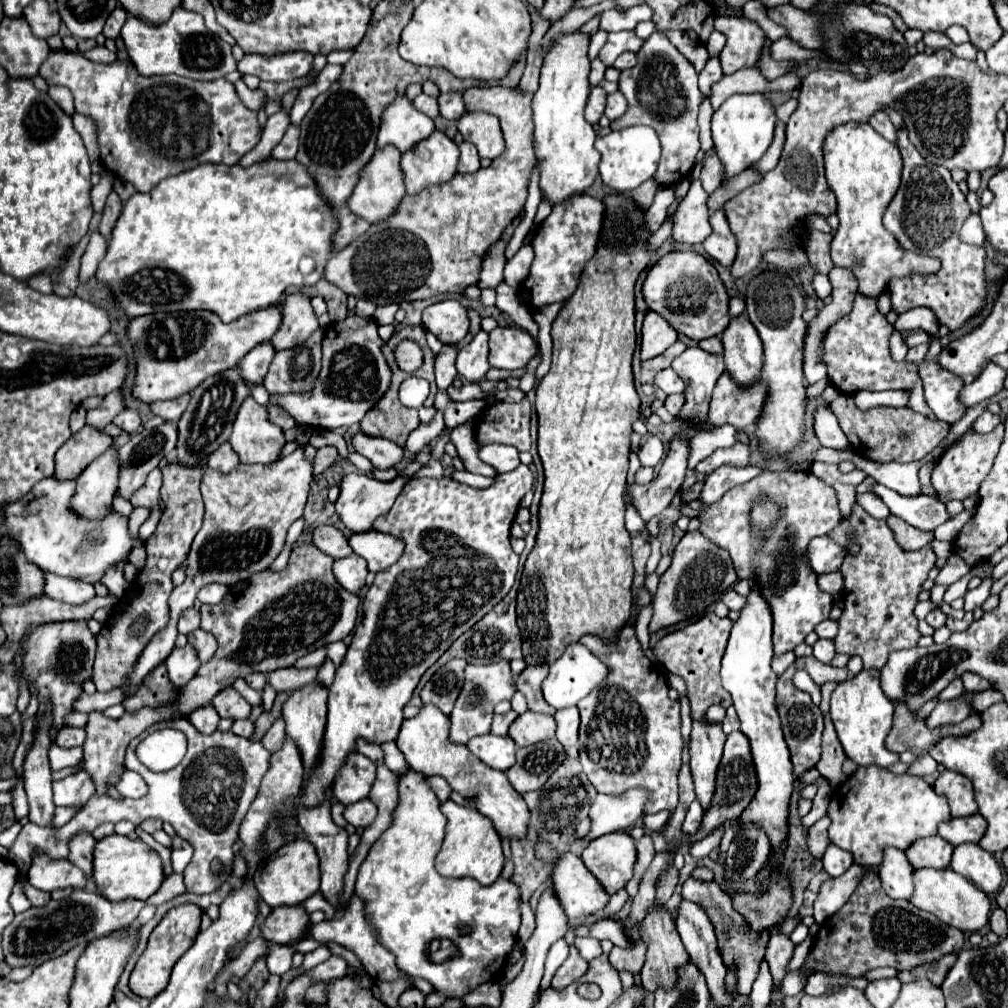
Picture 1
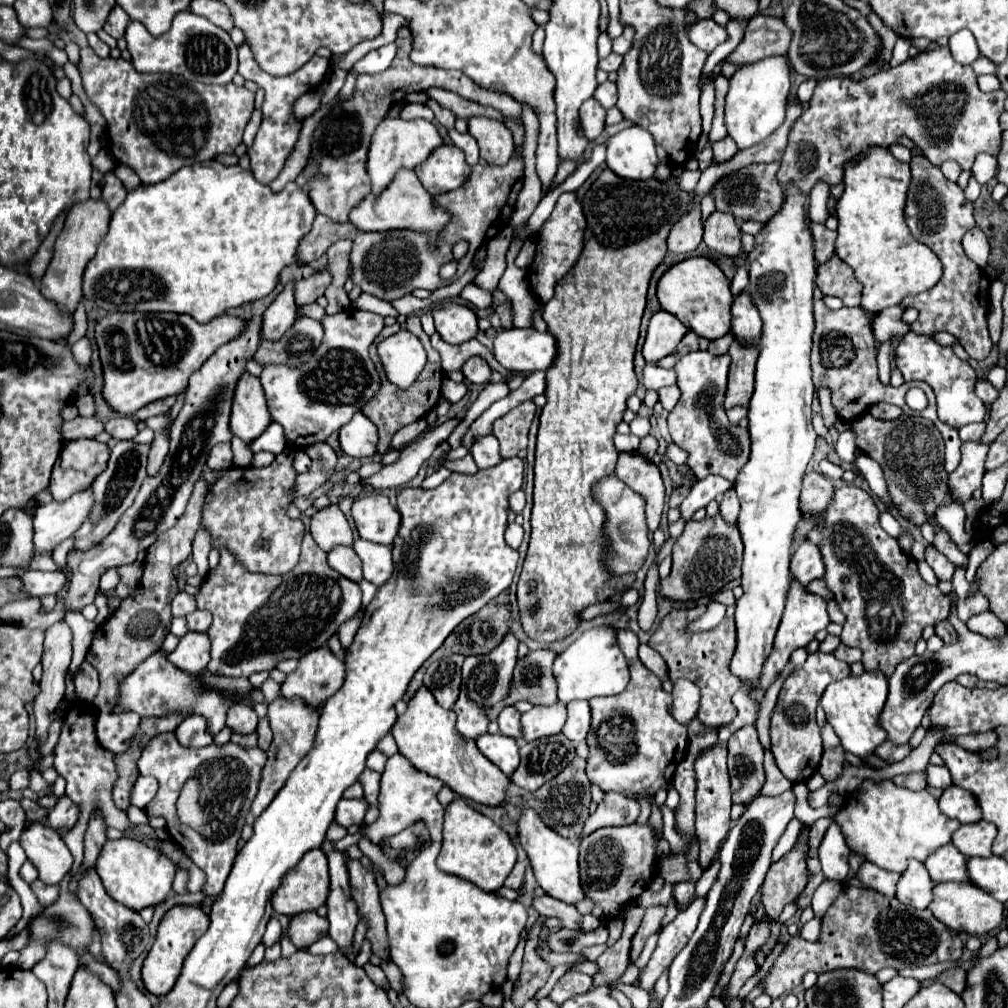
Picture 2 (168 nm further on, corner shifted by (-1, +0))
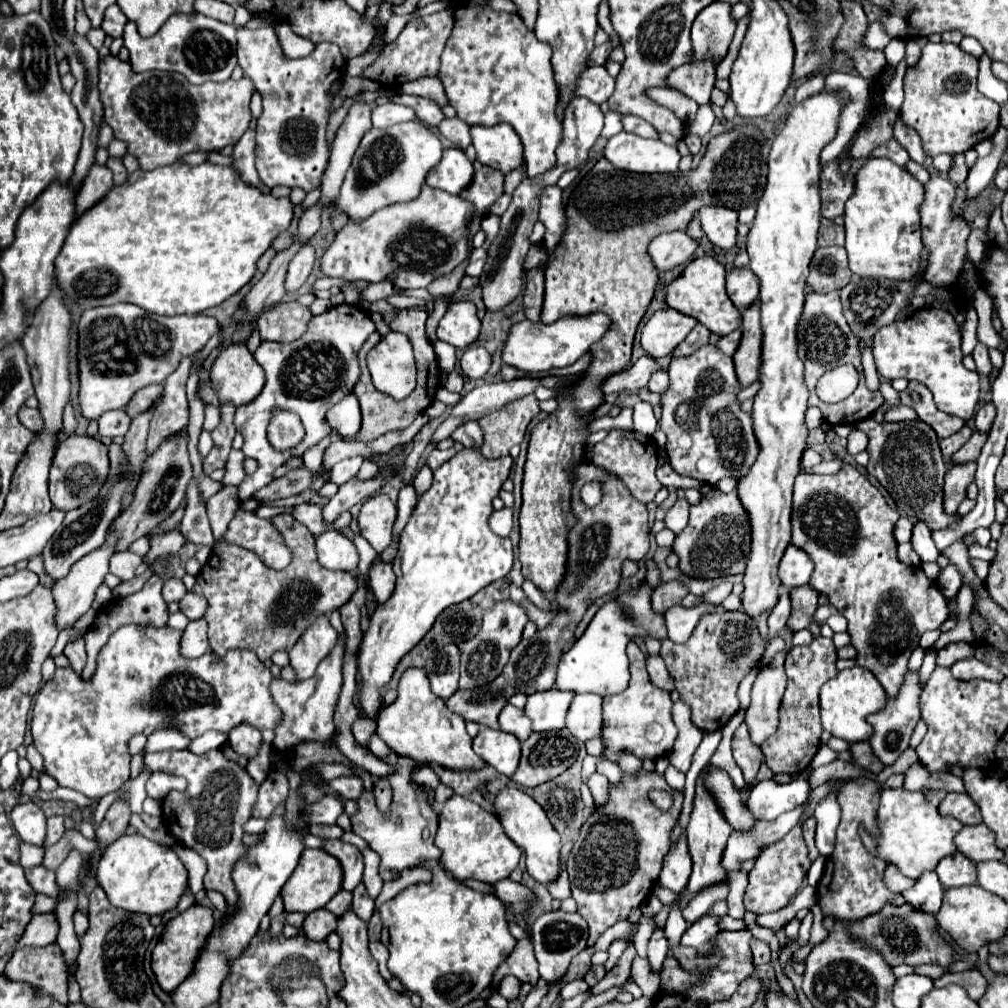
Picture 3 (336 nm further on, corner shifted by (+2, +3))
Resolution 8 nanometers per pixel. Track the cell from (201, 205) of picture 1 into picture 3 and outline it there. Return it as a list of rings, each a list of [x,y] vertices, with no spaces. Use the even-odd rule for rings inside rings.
[[[173,163],[153,171],[135,171],[123,185],[115,185],[95,207],[79,215],[55,259],[57,287],[65,297],[91,309],[99,305],[133,303],[159,315],[193,315],[223,303],[255,275],[257,259],[271,241],[289,227],[293,205],[289,199],[263,195],[243,183],[235,169],[203,163],[191,167]]]

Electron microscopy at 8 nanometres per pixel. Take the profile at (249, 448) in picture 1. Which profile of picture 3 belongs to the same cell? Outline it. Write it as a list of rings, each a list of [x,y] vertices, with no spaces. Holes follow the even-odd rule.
[[[233,343],[215,359],[211,381],[219,393],[219,401],[243,405],[253,401],[263,389],[265,371],[253,359],[245,343]]]

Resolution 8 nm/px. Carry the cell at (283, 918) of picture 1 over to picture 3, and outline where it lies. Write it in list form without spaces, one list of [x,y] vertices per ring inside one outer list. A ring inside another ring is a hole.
[[[319,909],[307,915],[305,923],[303,923],[303,931],[309,939],[313,941],[323,941],[327,939],[329,933],[335,931],[335,923],[337,923],[337,915],[333,915],[327,909]]]

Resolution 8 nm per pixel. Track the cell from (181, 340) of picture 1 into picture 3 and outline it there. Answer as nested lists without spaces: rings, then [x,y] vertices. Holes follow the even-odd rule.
[[[131,303],[93,307],[79,319],[79,413],[99,419],[105,411],[123,409],[145,385],[165,383],[185,355],[195,355],[219,331],[219,323],[205,315],[165,317],[145,313]]]

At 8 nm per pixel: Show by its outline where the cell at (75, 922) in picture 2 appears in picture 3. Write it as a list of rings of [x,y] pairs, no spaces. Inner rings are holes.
[[[57,943],[45,945],[45,947],[23,947],[17,949],[11,959],[5,965],[3,975],[11,981],[23,981],[29,983],[35,991],[37,997],[51,997],[57,1003],[69,1005],[67,989],[69,989],[69,973],[67,973],[67,963],[63,959],[63,951],[59,949]]]

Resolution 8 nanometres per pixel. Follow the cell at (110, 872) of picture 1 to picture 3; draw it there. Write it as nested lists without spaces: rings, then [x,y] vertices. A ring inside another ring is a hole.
[[[125,835],[123,839],[109,845],[97,865],[97,881],[119,909],[163,915],[175,909],[181,895],[187,889],[187,869],[171,847],[153,843],[143,835]]]

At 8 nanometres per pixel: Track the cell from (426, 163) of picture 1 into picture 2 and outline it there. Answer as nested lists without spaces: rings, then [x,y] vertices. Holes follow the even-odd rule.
[[[438,146],[426,162],[416,166],[416,176],[430,190],[430,194],[442,194],[448,190],[460,188],[470,174],[470,166],[466,166],[462,150],[456,146]]]

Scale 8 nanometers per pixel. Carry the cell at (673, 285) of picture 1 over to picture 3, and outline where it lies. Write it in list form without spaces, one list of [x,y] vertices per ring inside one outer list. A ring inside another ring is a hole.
[[[709,255],[693,259],[687,269],[667,287],[667,305],[679,313],[695,317],[715,335],[727,335],[741,327],[741,313],[725,293],[725,267]]]

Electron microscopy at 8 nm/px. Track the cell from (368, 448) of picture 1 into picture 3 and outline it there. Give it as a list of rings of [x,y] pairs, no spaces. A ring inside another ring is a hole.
[[[353,393],[345,395],[327,411],[327,421],[341,437],[355,437],[361,427],[361,411],[357,397]]]

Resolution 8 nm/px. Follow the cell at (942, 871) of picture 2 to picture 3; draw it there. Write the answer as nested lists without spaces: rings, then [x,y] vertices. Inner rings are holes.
[[[959,851],[953,857],[941,859],[935,871],[945,889],[975,885],[975,863],[965,855],[961,855]]]

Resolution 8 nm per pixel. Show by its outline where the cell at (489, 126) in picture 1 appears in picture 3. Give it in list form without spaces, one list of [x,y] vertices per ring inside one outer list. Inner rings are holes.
[[[507,123],[495,127],[471,127],[471,139],[477,153],[477,161],[505,175],[523,165],[523,145],[515,129]]]

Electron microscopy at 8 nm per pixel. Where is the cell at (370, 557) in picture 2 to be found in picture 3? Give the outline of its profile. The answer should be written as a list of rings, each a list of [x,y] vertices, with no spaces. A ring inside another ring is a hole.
[[[379,561],[375,567],[371,567],[369,583],[377,597],[377,603],[385,603],[391,597],[391,591],[395,589],[395,573],[391,569],[391,563]]]

